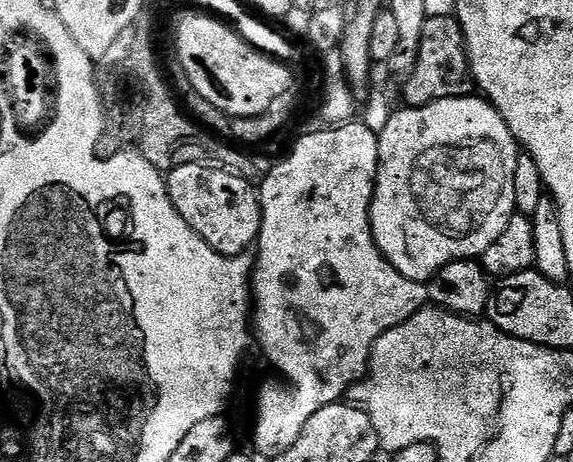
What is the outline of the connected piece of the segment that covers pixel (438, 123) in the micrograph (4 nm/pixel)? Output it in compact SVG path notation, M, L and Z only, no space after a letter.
M465 95L459 99L441 99L423 107L403 106L402 111L391 114L386 122L381 124L378 135L378 179L374 182L374 199L370 202L370 228L374 240L387 263L391 263L405 279L417 283L433 280L442 268L449 263L459 263L461 259L477 260L504 233L504 225L515 215L516 201L516 161L520 154L518 142L508 129L504 117L485 98L474 99Z

